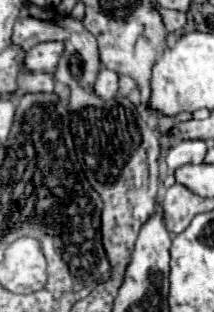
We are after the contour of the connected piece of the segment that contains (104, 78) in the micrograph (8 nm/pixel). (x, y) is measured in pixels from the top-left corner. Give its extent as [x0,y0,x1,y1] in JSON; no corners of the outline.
[94,68,118,100]

